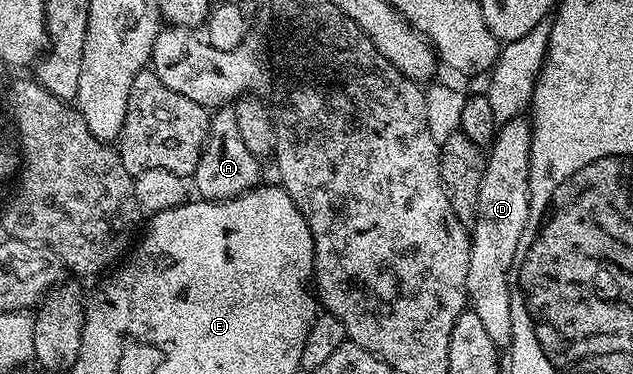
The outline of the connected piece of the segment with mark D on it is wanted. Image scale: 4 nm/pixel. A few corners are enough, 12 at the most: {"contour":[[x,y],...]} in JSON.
{"contour":[[501,122],[470,231],[471,312],[511,340],[530,206],[531,122]]}

